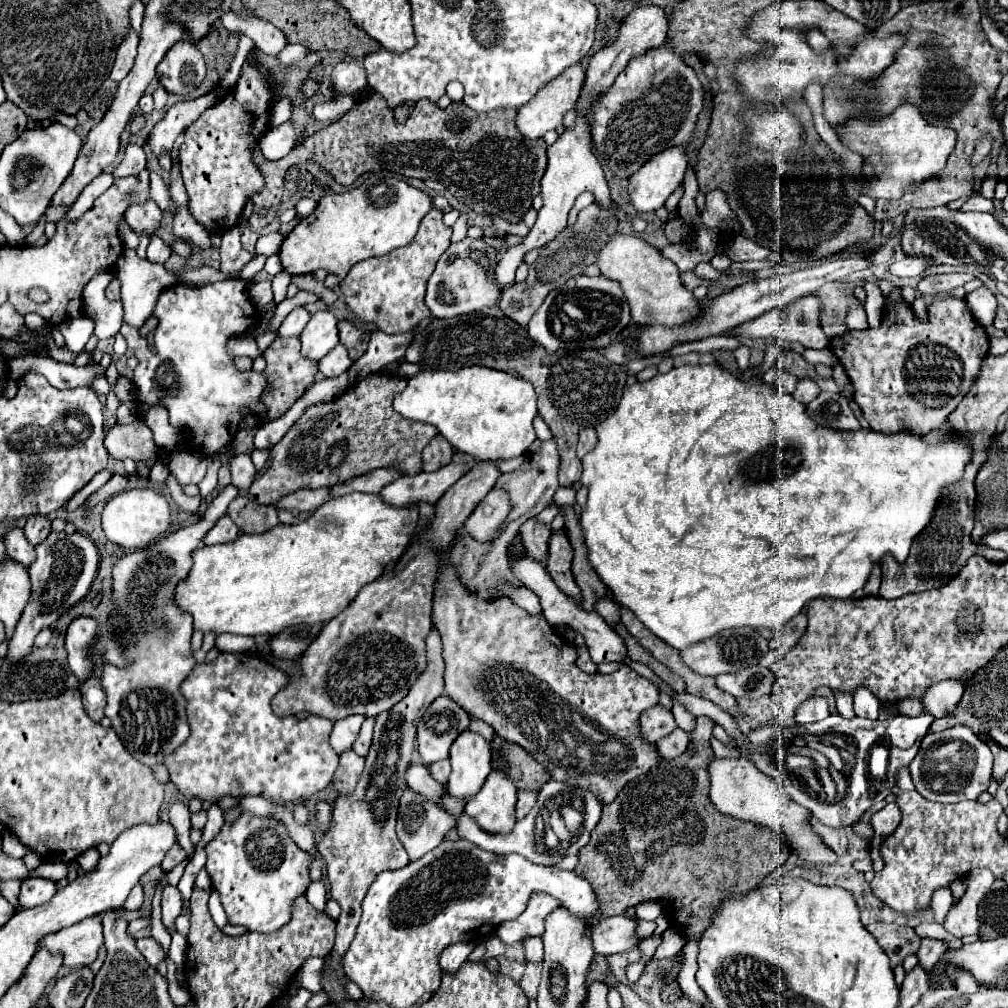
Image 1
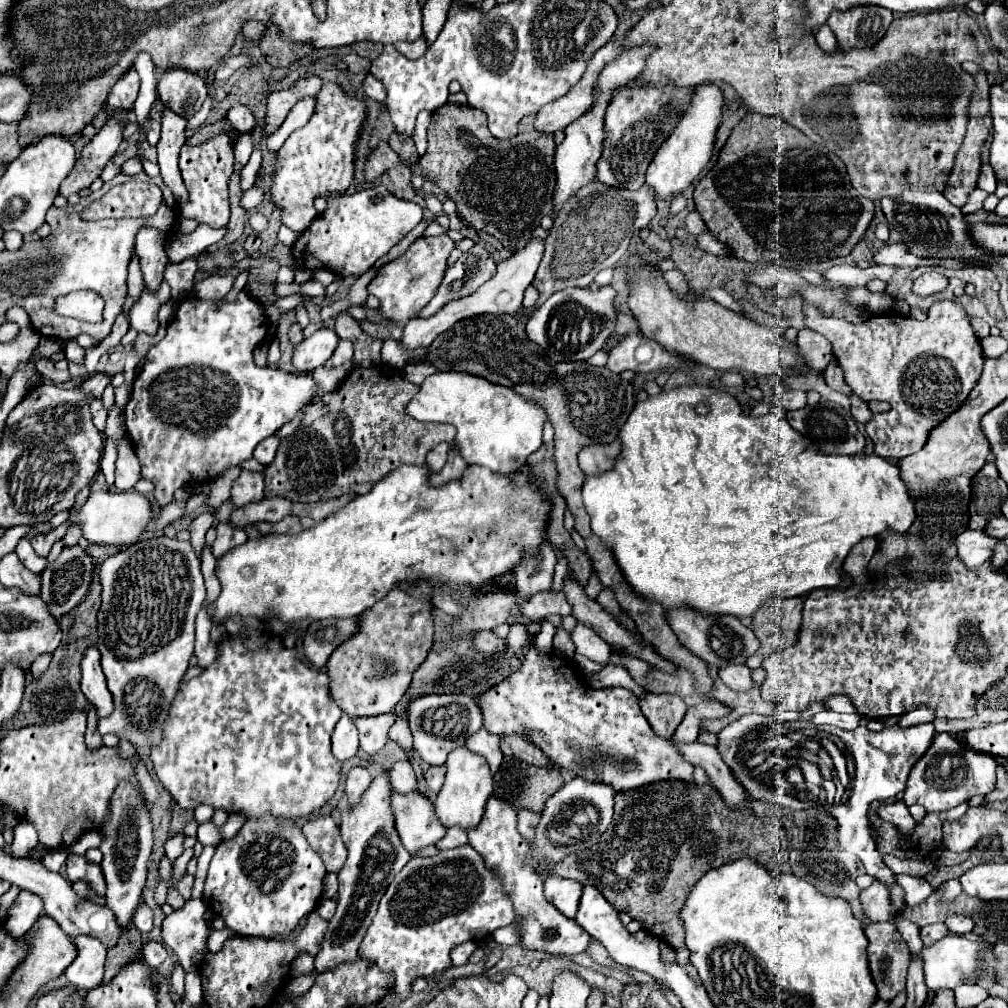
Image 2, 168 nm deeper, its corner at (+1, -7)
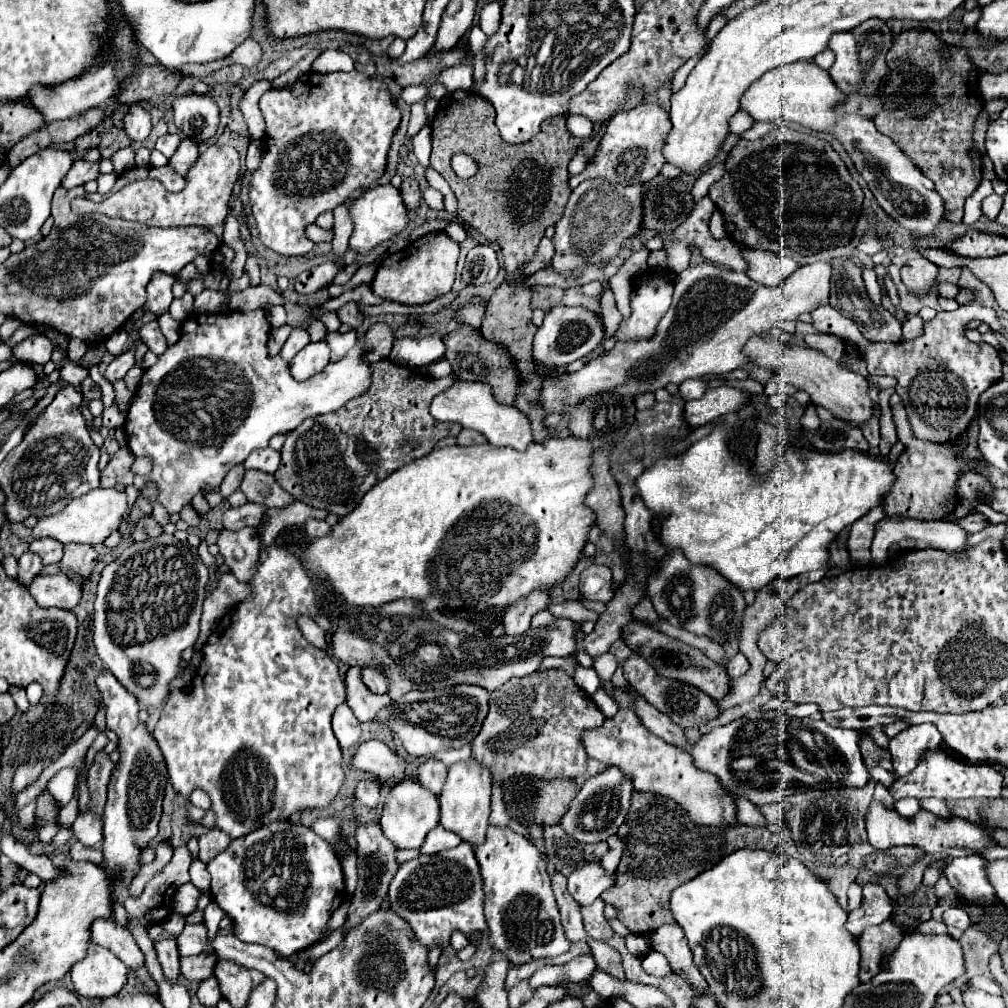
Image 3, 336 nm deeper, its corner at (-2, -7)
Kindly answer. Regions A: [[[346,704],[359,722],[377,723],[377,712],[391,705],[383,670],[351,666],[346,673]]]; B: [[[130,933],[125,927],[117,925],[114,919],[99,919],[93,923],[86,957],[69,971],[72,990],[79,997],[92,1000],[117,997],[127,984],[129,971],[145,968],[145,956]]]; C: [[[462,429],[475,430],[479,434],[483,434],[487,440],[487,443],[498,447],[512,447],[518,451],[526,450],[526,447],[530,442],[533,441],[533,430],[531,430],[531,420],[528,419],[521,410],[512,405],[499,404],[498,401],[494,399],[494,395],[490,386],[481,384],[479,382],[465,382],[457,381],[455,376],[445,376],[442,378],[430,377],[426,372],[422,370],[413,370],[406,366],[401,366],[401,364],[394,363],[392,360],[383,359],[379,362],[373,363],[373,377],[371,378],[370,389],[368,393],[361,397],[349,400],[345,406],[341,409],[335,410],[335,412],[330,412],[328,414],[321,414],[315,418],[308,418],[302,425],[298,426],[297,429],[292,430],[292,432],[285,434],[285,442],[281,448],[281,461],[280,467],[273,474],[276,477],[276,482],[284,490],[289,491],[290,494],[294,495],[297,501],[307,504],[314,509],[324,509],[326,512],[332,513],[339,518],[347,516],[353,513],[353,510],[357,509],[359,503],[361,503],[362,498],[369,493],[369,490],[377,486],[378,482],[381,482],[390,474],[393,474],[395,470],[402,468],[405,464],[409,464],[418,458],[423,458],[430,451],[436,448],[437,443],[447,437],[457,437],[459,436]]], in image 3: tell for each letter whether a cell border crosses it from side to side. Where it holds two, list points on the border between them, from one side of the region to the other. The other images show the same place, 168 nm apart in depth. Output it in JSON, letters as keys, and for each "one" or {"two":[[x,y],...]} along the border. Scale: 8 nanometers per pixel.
{"A":{"two":[[362,668],[361,678],[365,685],[374,692],[386,693]]},"B":{"two":[[91,943],[94,942],[109,949],[129,970]]},"C":{"two":[[457,381],[432,399],[429,412],[439,420],[457,422],[463,428]]}}

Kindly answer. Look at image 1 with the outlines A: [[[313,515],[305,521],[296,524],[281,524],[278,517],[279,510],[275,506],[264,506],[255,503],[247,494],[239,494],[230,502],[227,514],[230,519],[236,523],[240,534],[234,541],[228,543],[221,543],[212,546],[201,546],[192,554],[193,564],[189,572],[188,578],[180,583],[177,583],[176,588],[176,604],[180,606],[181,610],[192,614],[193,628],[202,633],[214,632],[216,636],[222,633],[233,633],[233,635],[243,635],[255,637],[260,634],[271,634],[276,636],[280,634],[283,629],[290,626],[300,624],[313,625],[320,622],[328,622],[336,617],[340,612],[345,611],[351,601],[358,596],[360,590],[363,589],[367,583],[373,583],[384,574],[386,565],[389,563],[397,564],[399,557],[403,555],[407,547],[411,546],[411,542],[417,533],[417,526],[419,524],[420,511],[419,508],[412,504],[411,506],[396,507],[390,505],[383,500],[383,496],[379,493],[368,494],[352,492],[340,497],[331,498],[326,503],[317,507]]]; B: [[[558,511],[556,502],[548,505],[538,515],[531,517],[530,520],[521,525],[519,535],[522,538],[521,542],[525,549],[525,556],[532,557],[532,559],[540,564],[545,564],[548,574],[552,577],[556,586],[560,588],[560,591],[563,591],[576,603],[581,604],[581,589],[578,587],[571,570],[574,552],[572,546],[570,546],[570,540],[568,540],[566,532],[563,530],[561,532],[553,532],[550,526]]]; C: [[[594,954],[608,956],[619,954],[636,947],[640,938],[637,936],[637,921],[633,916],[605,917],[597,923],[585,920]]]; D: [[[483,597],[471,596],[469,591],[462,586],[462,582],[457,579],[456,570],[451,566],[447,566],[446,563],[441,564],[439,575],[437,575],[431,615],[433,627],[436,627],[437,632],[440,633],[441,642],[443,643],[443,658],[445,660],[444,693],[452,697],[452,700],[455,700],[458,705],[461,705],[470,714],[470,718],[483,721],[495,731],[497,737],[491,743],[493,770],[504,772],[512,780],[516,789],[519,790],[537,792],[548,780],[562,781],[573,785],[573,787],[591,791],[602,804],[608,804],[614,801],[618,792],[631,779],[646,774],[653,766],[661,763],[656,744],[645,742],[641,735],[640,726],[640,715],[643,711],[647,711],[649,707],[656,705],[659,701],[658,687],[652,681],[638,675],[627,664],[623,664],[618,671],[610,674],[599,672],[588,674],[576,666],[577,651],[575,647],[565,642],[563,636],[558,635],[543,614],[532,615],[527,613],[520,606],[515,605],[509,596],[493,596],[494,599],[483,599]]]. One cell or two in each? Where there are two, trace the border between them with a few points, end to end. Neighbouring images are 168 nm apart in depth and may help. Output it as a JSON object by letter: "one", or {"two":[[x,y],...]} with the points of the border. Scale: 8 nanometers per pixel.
{"A":{"two":[[280,524],[278,523],[259,533],[240,532]]},"B":{"two":[[553,532],[549,538],[545,563]]},"C":"one","D":{"two":[[497,736],[519,744],[549,771],[551,779]]}}

